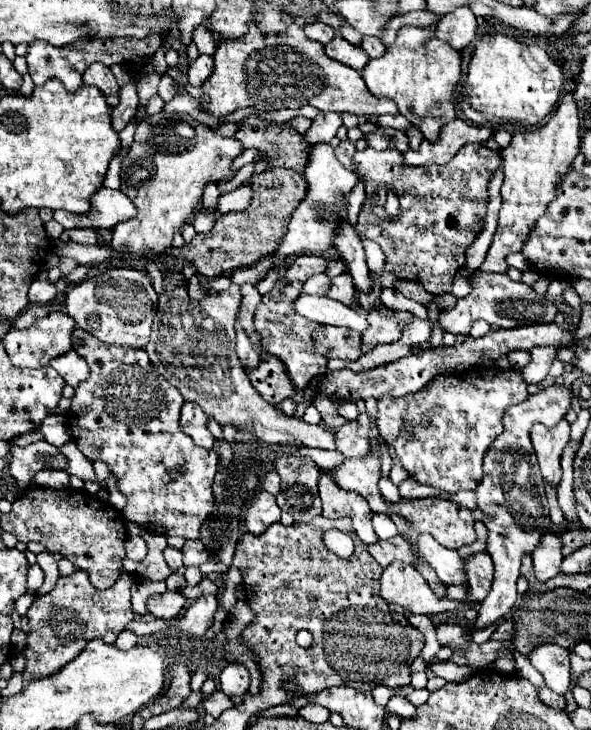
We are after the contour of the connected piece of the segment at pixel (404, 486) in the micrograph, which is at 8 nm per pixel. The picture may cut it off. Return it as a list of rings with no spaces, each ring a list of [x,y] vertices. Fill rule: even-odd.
[[[405,480],[399,484],[399,494],[407,500],[415,500],[415,498],[425,498],[425,496],[439,496],[439,490],[431,488],[431,486],[423,486],[415,480]]]

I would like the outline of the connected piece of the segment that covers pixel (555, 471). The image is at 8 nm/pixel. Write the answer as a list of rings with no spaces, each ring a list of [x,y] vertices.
[[[563,418],[563,422],[559,422],[559,426],[555,426],[555,430],[547,430],[547,426],[543,424],[535,424],[531,428],[531,440],[533,440],[533,448],[539,460],[539,468],[543,474],[545,482],[551,484],[559,484],[561,482],[561,452],[563,448],[569,444],[569,432],[571,432],[571,424]]]

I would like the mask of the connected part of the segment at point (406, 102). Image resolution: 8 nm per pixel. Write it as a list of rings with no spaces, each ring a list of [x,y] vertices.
[[[403,26],[385,54],[367,62],[361,76],[371,94],[393,100],[399,112],[413,122],[429,142],[439,140],[441,128],[455,118],[453,92],[461,78],[461,54],[435,38],[435,26]]]

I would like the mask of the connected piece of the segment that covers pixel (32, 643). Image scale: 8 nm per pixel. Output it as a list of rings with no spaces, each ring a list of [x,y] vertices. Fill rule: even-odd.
[[[77,570],[73,576],[61,576],[49,594],[37,596],[27,610],[31,632],[27,634],[25,646],[27,664],[23,670],[23,688],[27,682],[33,682],[33,678],[39,680],[57,674],[93,638],[113,644],[125,624],[135,616],[131,610],[131,586],[133,576],[129,572],[121,572],[111,588],[95,590],[89,582],[89,574],[85,570]]]

